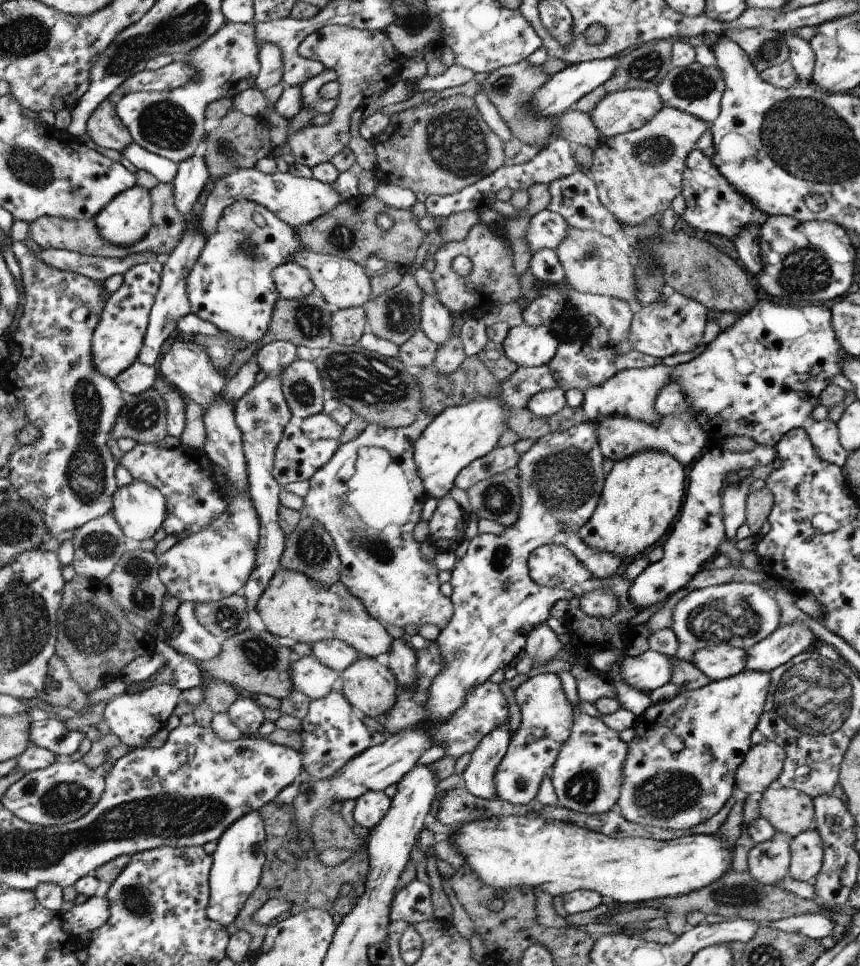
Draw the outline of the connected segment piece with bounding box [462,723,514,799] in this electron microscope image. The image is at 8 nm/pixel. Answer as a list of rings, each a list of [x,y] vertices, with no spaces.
[[[502,723],[478,743],[462,773],[468,792],[485,799],[498,796],[495,778],[513,736],[508,723]]]

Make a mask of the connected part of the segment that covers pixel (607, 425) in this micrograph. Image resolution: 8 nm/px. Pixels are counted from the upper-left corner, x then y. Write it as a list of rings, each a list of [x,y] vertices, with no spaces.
[[[668,383],[659,390],[655,400],[655,411],[659,414],[659,422],[654,427],[651,423],[618,415],[602,419],[598,426],[598,440],[604,458],[616,462],[642,451],[660,451],[675,457],[685,469],[690,468],[695,460],[702,456],[711,438],[705,434],[691,412],[679,384]]]

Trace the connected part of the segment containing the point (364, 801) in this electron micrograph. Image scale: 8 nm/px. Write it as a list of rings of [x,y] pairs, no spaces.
[[[371,791],[358,797],[353,810],[356,824],[360,824],[366,830],[374,829],[386,816],[390,806],[390,798],[384,791]]]

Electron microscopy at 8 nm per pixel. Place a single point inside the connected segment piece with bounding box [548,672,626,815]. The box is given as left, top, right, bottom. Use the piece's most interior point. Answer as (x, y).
(587, 776)

